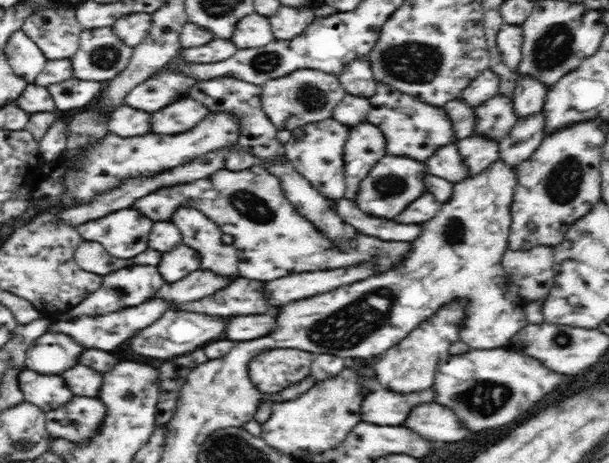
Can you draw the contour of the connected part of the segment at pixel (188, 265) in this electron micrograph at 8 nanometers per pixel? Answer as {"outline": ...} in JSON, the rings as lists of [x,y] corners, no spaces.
{"outline":[[[184,245],[164,253],[158,263],[158,271],[162,273],[166,283],[174,283],[174,281],[190,275],[196,269],[200,269],[200,265],[196,263],[196,253]]]}

